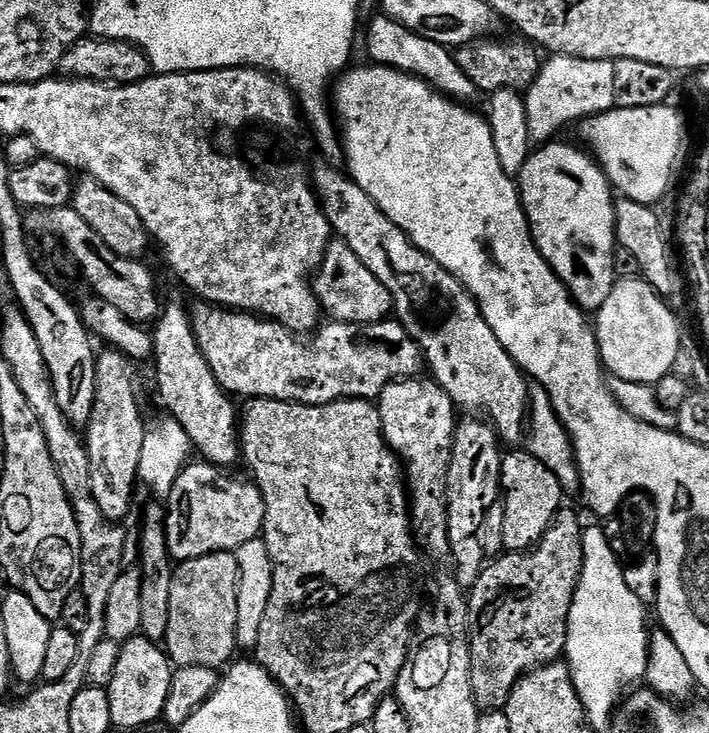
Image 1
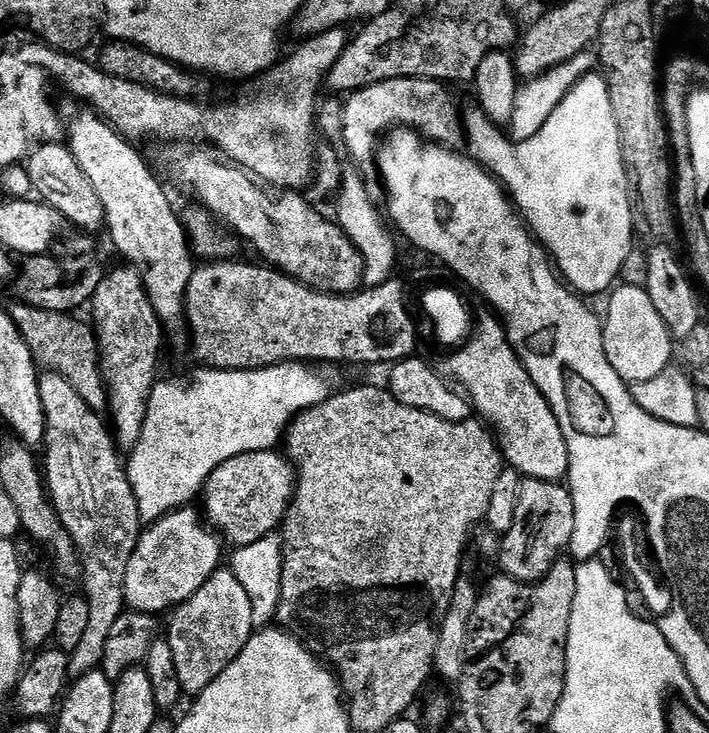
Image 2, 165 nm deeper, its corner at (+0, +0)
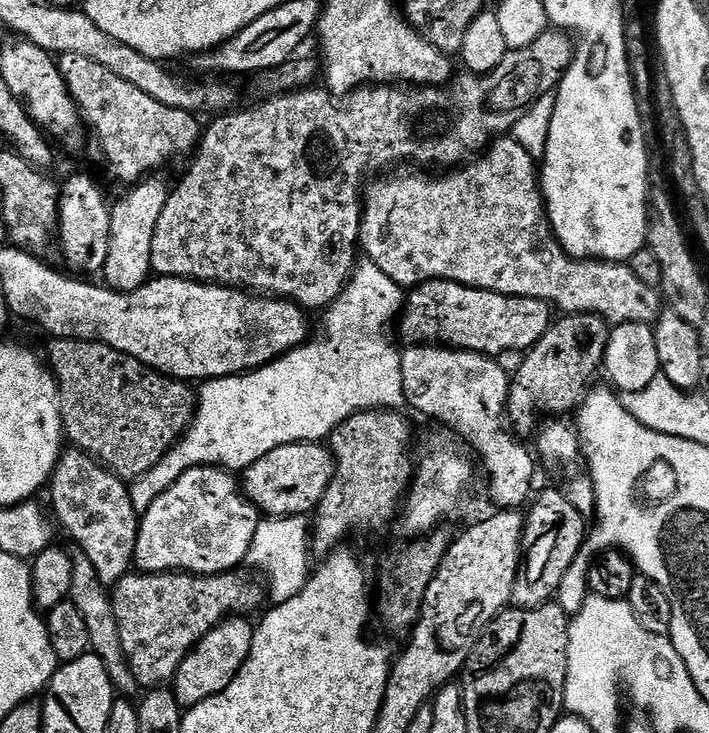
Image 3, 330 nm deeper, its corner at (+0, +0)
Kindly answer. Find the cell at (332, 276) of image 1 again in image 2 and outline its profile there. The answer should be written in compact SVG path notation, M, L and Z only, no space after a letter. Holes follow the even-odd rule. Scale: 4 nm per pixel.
M172 142L161 148L164 149L160 152L160 164L168 171L169 178L184 188L192 188L193 194L200 199L197 201L203 207L227 225L241 241L249 240L256 247L257 254L261 256L259 259L265 265L275 268L277 272L284 272L316 292L331 292L334 296L347 296L361 291L364 284L364 263L358 246L350 242L350 238L341 230L339 224L331 219L324 220L322 213L315 212L308 205L304 194L266 184L260 177L247 172L239 164L232 163L217 149L200 142Z

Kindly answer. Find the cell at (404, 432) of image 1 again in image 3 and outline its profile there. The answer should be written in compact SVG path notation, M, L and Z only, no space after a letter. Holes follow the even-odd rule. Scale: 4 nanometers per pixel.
M413 344L401 351L402 390L407 407L422 415L434 418L439 425L448 427L464 440L475 452L482 455L488 470L488 490L497 509L513 511L521 509L531 499L532 484L536 474L536 464L529 450L508 427L508 390L509 373L504 373L499 359L484 356L480 352L467 352L461 348L449 348L435 344Z

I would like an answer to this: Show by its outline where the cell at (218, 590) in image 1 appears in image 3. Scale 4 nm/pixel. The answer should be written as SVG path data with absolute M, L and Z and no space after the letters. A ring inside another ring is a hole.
M237 614L229 616L220 621L202 642L198 642L192 652L178 666L176 679L174 681L174 691L176 700L181 708L187 710L193 708L198 702L206 702L206 698L214 698L214 694L222 694L230 682L242 670L246 658L252 649L254 642L254 624L251 619Z

